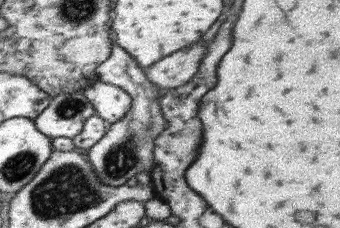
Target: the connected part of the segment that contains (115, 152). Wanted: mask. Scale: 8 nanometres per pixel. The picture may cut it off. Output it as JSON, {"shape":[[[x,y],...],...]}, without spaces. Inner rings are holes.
{"shape":[[[114,40],[110,41],[110,46],[107,59],[96,67],[96,80],[121,88],[132,99],[131,107],[122,119],[107,126],[103,137],[86,150],[85,158],[103,185],[117,187],[139,171],[151,171],[153,140],[166,123],[158,106],[157,86],[145,78],[144,69],[121,47],[117,47]]]}

